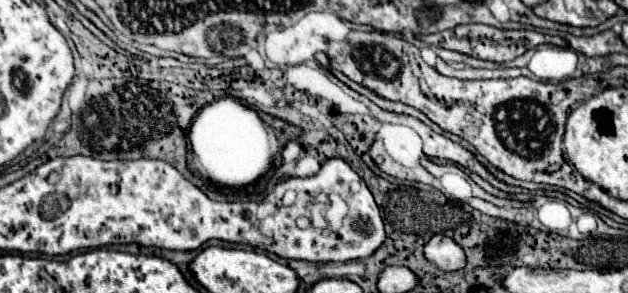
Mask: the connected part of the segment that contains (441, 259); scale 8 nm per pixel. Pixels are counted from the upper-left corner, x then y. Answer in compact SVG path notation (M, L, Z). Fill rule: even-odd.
M435 235L425 245L425 257L443 271L457 271L466 265L463 249L451 237L443 237L443 235Z

